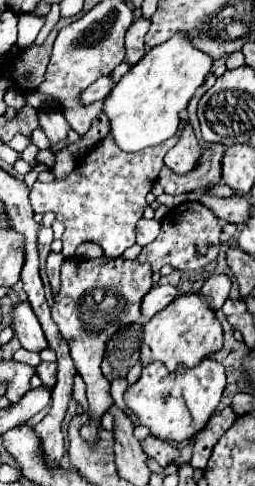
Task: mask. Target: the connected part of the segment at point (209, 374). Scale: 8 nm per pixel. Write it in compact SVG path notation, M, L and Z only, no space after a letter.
M202 359L200 365L192 367L192 369L178 369L176 373L168 373L166 367L162 363L150 363L148 367L144 367L140 379L126 391L124 401L126 405L132 409L132 413L138 417L138 421L142 425L146 425L150 429L150 433L158 439L174 439L174 441L182 441L182 439L192 439L208 421L208 417L216 411L214 405L210 409L210 405L204 401L200 401L200 409L198 411L190 411L184 399L184 385L218 385L218 403L222 397L222 391L226 387L226 373L224 367L214 361L214 359Z

